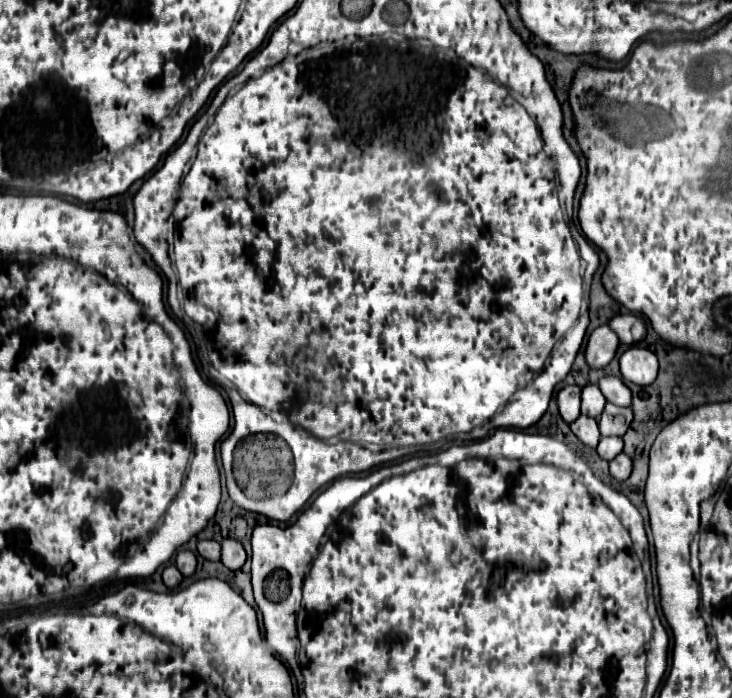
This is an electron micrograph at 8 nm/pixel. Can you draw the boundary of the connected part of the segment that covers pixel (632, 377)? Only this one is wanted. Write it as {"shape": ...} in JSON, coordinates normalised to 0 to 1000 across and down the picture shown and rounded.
{"shape":[[[861,496],[847,510],[847,533],[855,547],[885,553],[885,550],[891,550],[891,544],[896,544],[899,516],[885,499]]]}

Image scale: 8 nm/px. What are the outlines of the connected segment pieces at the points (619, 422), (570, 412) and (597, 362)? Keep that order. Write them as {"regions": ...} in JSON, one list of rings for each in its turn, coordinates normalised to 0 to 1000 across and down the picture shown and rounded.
{"regions":[[[[828,579],[817,610],[822,625],[852,625],[855,616],[861,613],[861,605],[866,599],[866,590],[861,582],[842,582],[842,579]]],[[[781,550],[781,553],[770,553],[760,567],[765,593],[776,607],[792,593],[792,559],[795,559],[792,553]]],[[[831,464],[817,467],[806,479],[806,487],[801,493],[801,519],[809,527],[822,527],[822,524],[833,521],[844,496],[847,496],[847,487],[844,487],[842,476]]]]}

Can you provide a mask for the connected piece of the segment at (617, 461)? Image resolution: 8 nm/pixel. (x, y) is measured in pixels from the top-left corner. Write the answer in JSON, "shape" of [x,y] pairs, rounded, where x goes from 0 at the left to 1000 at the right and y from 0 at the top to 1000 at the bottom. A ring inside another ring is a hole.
{"shape":[[[847,648],[836,662],[833,662],[833,679],[842,685],[842,688],[855,688],[863,676],[863,656],[852,648]]]}

